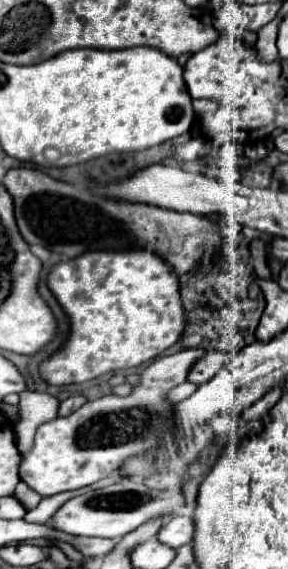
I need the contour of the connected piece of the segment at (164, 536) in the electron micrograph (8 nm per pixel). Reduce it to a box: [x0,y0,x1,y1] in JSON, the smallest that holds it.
[157,516,193,548]

